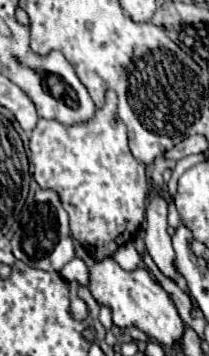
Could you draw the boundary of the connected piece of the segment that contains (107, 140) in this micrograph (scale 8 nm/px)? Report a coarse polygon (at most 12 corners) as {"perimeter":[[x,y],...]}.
{"perimeter":[[116,94],[86,122],[38,120],[34,180],[100,262],[142,228],[146,168]]}

